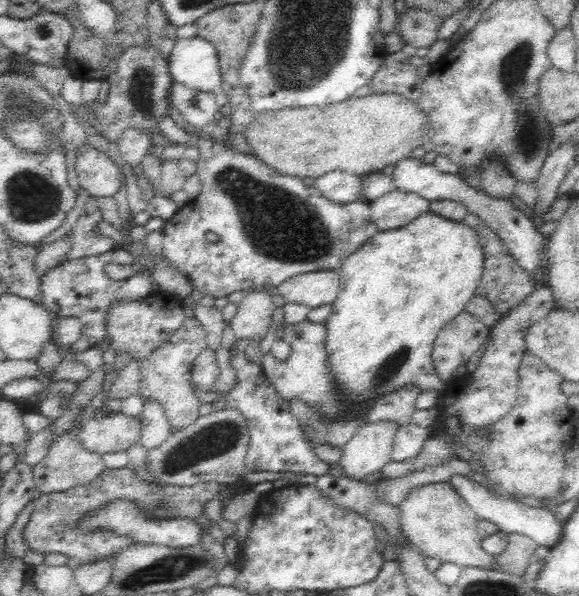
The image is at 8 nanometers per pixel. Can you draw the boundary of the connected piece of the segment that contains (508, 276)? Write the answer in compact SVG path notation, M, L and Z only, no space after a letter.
M489 227L477 232L485 262L481 282L479 282L476 294L490 300L493 308L500 316L503 316L511 312L515 306L519 306L536 289L536 286L534 285L533 278L521 266L517 266L515 259L509 254L505 243L497 237L495 232L492 232Z

